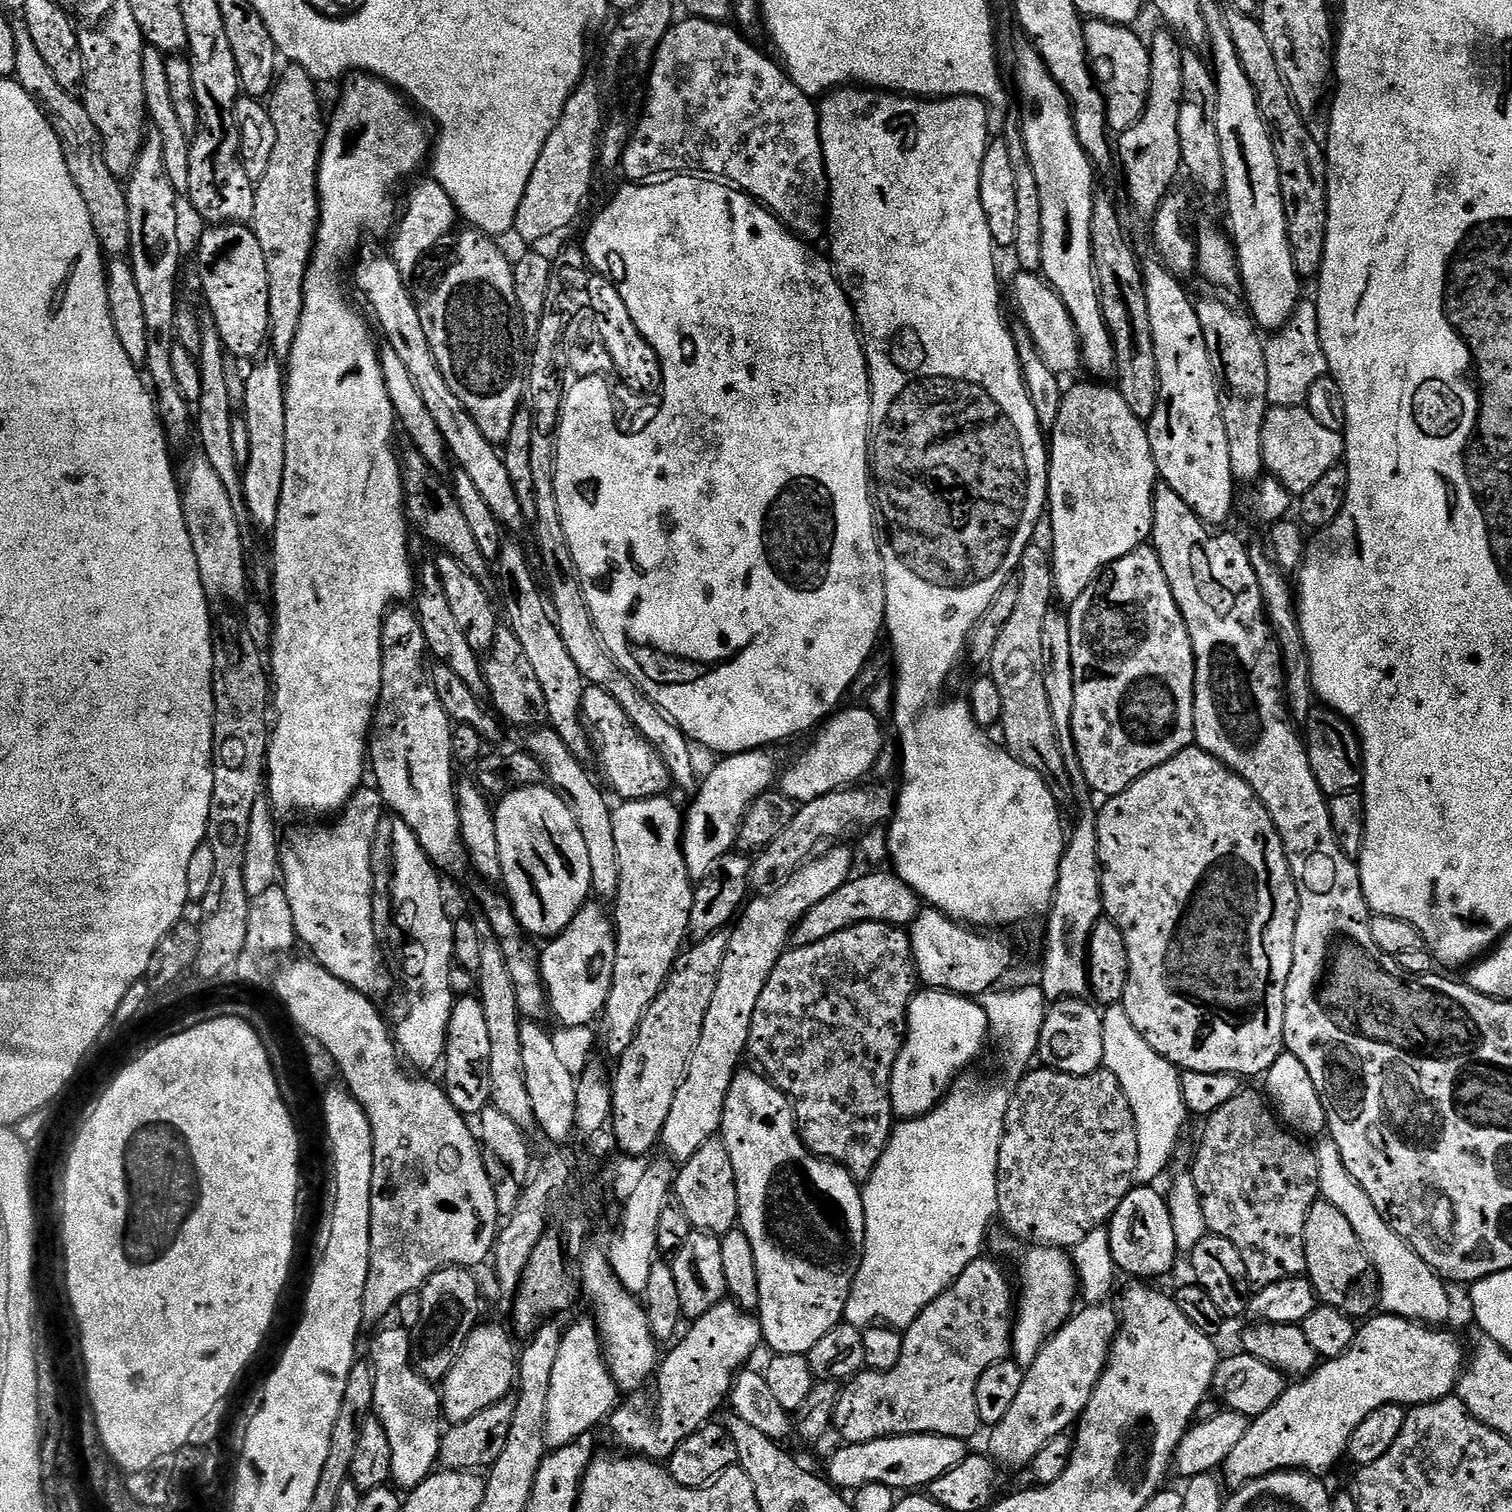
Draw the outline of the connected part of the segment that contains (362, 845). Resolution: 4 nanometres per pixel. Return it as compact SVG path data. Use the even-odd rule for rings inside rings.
M357 790L348 800L347 806L339 813L337 824L332 824L329 828L308 828L305 832L296 832L292 836L292 841L287 841L280 858L280 871L282 873L282 885L286 892L287 901L290 902L291 913L293 914L293 928L296 931L296 939L300 944L304 943L309 948L311 959L321 964L327 972L334 974L346 986L361 992L363 996L377 998L384 996L392 988L392 976L388 973L388 968L384 965L384 956L380 953L380 940L376 937L376 904L372 901L372 895L376 892L376 872L372 869L372 855L376 852L376 839L380 836L380 823L384 820L386 805L379 791L364 792Z

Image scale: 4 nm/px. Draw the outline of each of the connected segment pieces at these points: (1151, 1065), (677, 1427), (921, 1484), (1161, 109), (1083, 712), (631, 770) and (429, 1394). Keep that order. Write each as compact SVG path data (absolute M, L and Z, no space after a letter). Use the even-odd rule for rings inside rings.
M1123 1003L1110 1004L1103 1009L1102 1015L1102 1054L1104 1068L1122 1086L1134 1114L1134 1126L1138 1130L1138 1162L1136 1163L1135 1183L1140 1186L1152 1186L1156 1179L1168 1168L1172 1155L1176 1152L1176 1143L1180 1140L1180 1131L1184 1128L1184 1119L1189 1119L1188 1107L1182 1098L1180 1085L1181 1069L1171 1064L1130 1022Z
M728 1298L691 1321L690 1327L688 1336L681 1335L677 1348L660 1361L654 1377L656 1409L651 1412L640 1404L621 1403L609 1415L606 1424L612 1427L612 1436L620 1447L617 1449L646 1460L667 1462L686 1438L715 1417L712 1415L719 1410L720 1403L729 1399L734 1373L743 1369L747 1365L744 1363L764 1344L759 1319Z
M918 1434L917 1436L887 1436L865 1444L845 1443L828 1460L826 1479L837 1489L855 1490L867 1484L881 1484L893 1490L920 1490L942 1478L970 1454L967 1443L949 1436Z
M1171 31L1156 32L1150 36L1150 90L1144 112L1130 130L1119 133L1118 160L1128 187L1128 200L1140 216L1155 216L1158 206L1173 191L1176 175L1181 175L1182 146L1178 142L1178 110L1182 102L1182 48Z
M1151 546L1135 548L1130 554L1118 558L1118 562L1114 562L1110 567L1105 568L1104 571L1097 576L1096 581L1094 581L1094 583L1070 606L1067 618L1070 622L1070 651L1074 653L1074 714L1072 715L1072 740L1076 744L1076 756L1080 760L1082 780L1085 780L1094 791L1101 792L1101 797L1107 798L1110 796L1117 796L1118 794L1122 794L1122 790L1126 790L1126 786L1130 786L1135 780L1142 778L1142 774L1146 774L1150 770L1154 770L1158 766L1170 762L1170 758L1174 758L1182 750L1193 747L1196 738L1196 731L1194 730L1194 682L1196 681L1196 659L1194 658L1194 650L1192 649L1192 639L1188 633L1184 615L1180 613L1178 602L1170 590L1170 582L1166 578L1166 570L1162 570L1162 562L1158 558L1156 549Z
M585 687L582 719L590 729L595 755L596 752L600 755L600 768L604 771L605 778L608 779L607 787L609 789L612 787L620 795L621 801L645 800L651 796L663 796L669 791L667 788L670 788L672 784L672 775L668 773L666 762L657 754L656 747L641 736L640 731L634 726L634 722L630 722L626 710L622 710L622 706L618 706L618 702L614 702L610 693L601 688Z
M393 1326L381 1327L376 1337L372 1340L372 1356L370 1363L376 1372L374 1384L374 1402L378 1409L378 1419L386 1430L386 1438L390 1438L390 1462L392 1463L392 1480L400 1483L399 1487L411 1490L420 1485L432 1475L440 1458L440 1437L442 1435L442 1405L440 1392L429 1381L425 1380L414 1367L412 1359L413 1337L409 1329Z

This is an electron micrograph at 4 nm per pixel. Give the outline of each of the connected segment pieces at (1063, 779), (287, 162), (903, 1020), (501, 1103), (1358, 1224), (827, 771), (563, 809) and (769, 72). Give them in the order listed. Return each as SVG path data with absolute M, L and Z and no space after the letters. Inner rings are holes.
M1033 542L1026 546L1020 559L1018 577L1021 582L1018 606L1010 622L1002 626L1002 634L998 634L990 661L991 678L998 686L998 694L1002 694L1003 714L999 723L999 727L1004 728L1002 744L1015 760L1021 760L1039 774L1057 802L1065 802L1072 796L1074 778L1068 773L1064 751L1060 749L1060 736L1054 726L1054 714L1050 714L1042 658L1042 622L1046 622L1046 614L1053 607L1056 590L1052 558L1045 545L1043 548L1039 542Z
M288 66L288 69L279 73L278 79L270 93L270 99L267 101L266 107L270 118L274 118L274 151L270 158L269 166L266 174L262 174L262 178L255 181L256 193L254 194L254 214L250 221L250 227L258 238L258 243L262 246L263 257L266 260L266 274L269 275L270 294L270 326L268 334L270 337L270 348L273 348L275 359L284 362L292 353L292 347L295 339L298 338L298 326L302 322L302 310L304 309L304 287L306 286L306 274L308 273L308 264L312 260L312 249L316 247L316 228L320 224L320 192L316 189L316 179L318 178L318 170L320 169L320 155L324 149L324 134L326 131L326 120L322 115L320 117L320 96L316 93L318 88L317 81L313 80L312 75L304 68Z
M862 922L838 934L830 934L830 938L822 938L822 942L814 942L801 948L789 947L774 966L758 998L758 1006L754 1006L747 1055L756 1059L755 1067L792 1101L796 1110L796 1129L800 1131L802 1142L808 1150L822 1160L833 1160L836 1164L841 1164L857 1182L867 1180L868 1175L876 1169L882 1154L888 1149L888 1139L892 1137L894 1113L890 1098L890 1078L894 1074L894 1062L898 1062L898 1054L904 1045L904 1033L908 1031L908 1007L917 991L918 977L911 935L903 927L894 924Z
M483 918L475 921L482 946L482 964L478 973L478 998L486 1010L486 1026L490 1033L490 1094L491 1107L506 1114L507 1118L523 1130L536 1124L534 1105L530 1102L530 1090L526 1088L526 1074L522 1062L522 1044L520 1042L520 1025L522 1017L516 987L510 978L508 959L496 939L490 922Z
M1330 1138L1319 1141L1314 1151L1318 1158L1318 1178L1320 1179L1320 1196L1329 1200L1354 1226L1354 1234L1358 1234L1364 1253L1370 1257L1376 1272L1380 1275L1379 1307L1387 1315L1401 1316L1407 1320L1415 1320L1425 1326L1444 1326L1452 1316L1452 1300L1448 1297L1449 1285L1401 1238L1395 1230L1378 1214L1378 1206L1370 1202L1370 1194L1354 1182L1350 1170L1346 1170L1346 1162L1342 1162L1342 1154L1336 1143Z
M846 708L823 721L822 727L815 733L816 741L785 772L783 769L778 780L778 788L789 800L809 804L814 798L822 798L831 792L859 785L863 781L860 779L875 766L876 759L880 756L880 724L876 721L875 714L868 708Z
M533 786L512 789L495 805L494 815L498 830L498 854L502 854L502 884L508 887L506 895L512 901L512 909L516 911L521 929L529 937L559 936L561 930L589 903L592 892L590 850L586 850L586 838L582 836L574 814L570 814L559 792L548 786Z
M689 15L688 20L677 19L672 29L662 38L662 42L656 51L656 57L652 63L652 71L646 77L646 99L642 109L642 115L632 130L632 138L628 141L622 161L622 173L624 180L643 184L655 181L657 178L667 178L677 174L699 174L705 178L711 178L745 192L753 200L763 204L768 211L774 213L785 228L796 233L805 242L823 241L826 236L826 217L830 211L830 193L828 190L828 175L824 165L824 151L820 145L820 113L813 97L808 96L793 80L788 79L787 72L775 59L767 60L754 45L748 40L743 40L731 23L717 22L715 20L702 20L698 16Z

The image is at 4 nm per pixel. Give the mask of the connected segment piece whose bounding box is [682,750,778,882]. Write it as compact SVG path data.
M757 750L723 757L719 761L721 764L705 780L703 777L702 783L695 789L696 801L693 802L692 809L686 812L686 819L682 824L684 861L693 881L699 882L706 874L710 874L710 866L714 866L718 858L729 855L737 847L740 824L744 820L744 815L763 792L769 791L777 783L778 768L776 772L776 760L770 753L768 750Z

